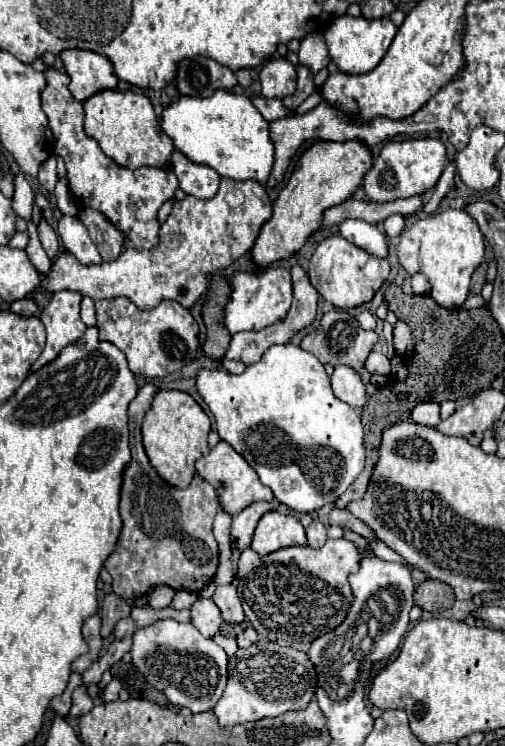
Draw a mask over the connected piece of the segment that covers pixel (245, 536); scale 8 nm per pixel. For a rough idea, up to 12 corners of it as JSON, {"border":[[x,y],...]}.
{"border":[[252,503],[232,521],[232,545],[250,547],[260,517],[280,503]]}

